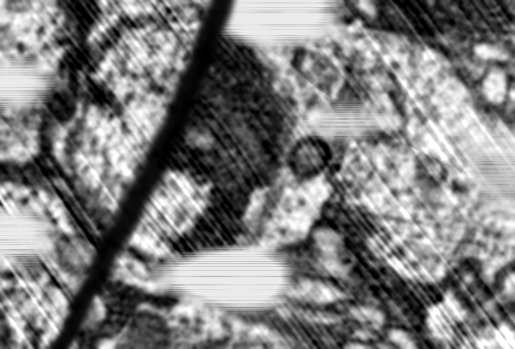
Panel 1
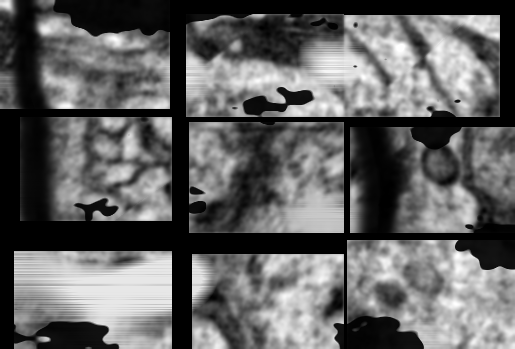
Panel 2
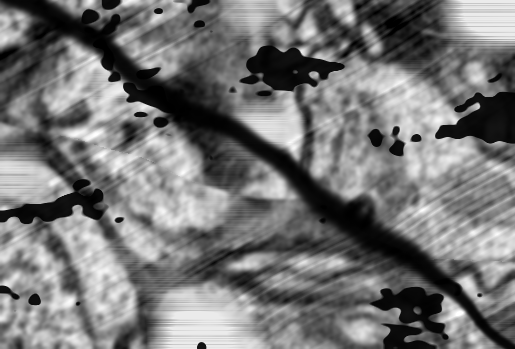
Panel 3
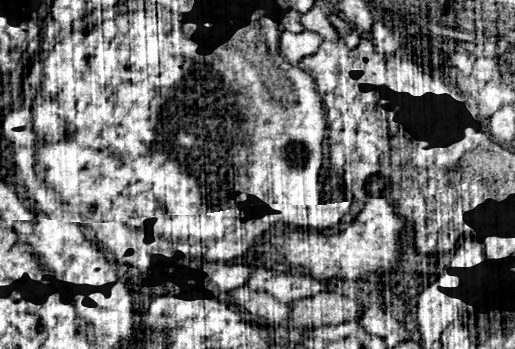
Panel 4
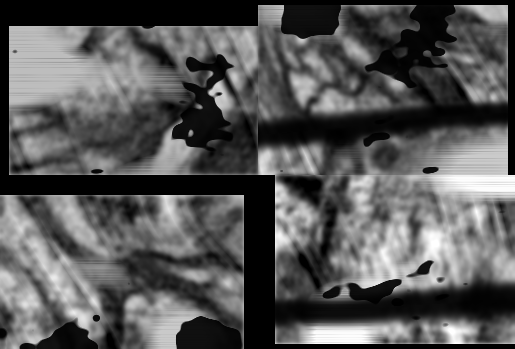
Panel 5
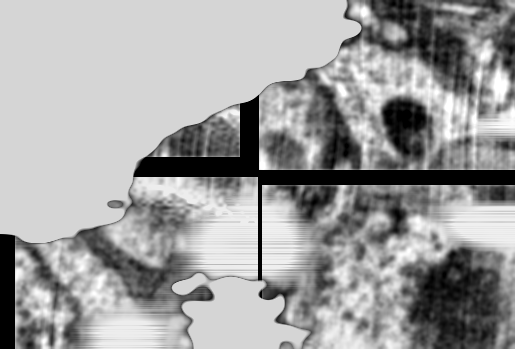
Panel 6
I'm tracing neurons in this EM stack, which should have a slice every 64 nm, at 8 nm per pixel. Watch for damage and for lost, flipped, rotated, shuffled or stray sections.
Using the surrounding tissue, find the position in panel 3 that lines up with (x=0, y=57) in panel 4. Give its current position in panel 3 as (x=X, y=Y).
(x=21, y=35)

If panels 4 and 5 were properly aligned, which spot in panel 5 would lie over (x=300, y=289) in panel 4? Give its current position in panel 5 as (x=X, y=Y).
(x=30, y=123)

